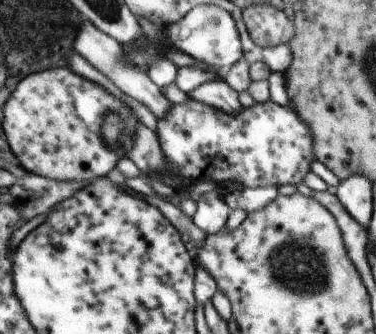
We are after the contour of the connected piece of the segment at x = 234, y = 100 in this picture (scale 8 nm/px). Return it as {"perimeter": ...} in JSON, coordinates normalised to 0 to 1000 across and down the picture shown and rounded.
{"perimeter":[[[545,240],[545,249],[521,260],[500,290],[569,320],[574,329],[622,341],[646,323],[633,281],[598,240]]]}

